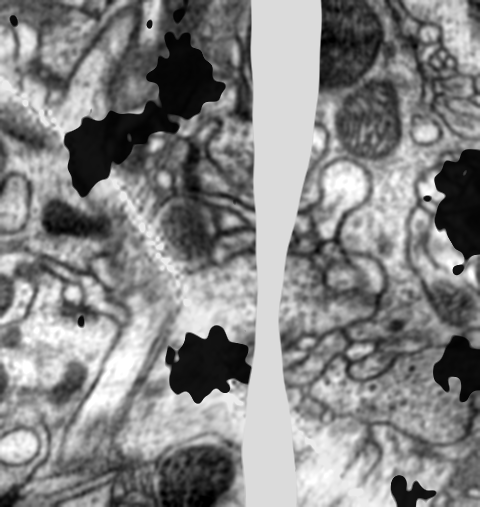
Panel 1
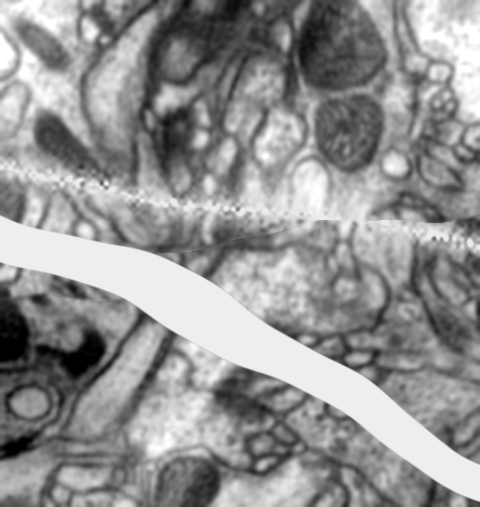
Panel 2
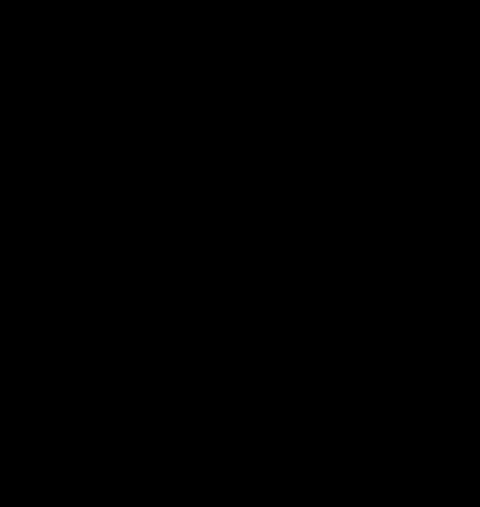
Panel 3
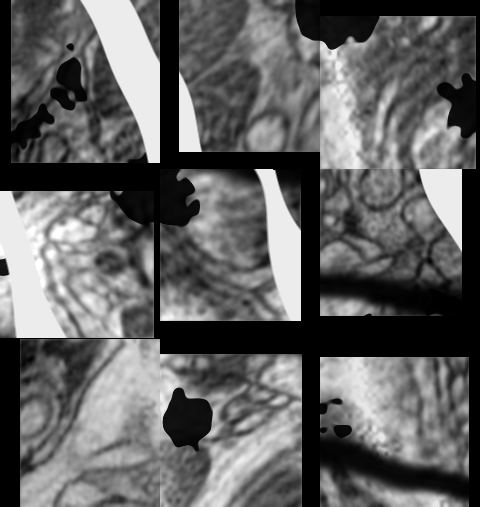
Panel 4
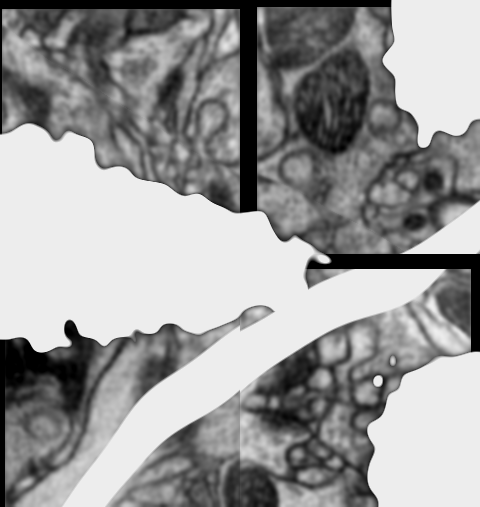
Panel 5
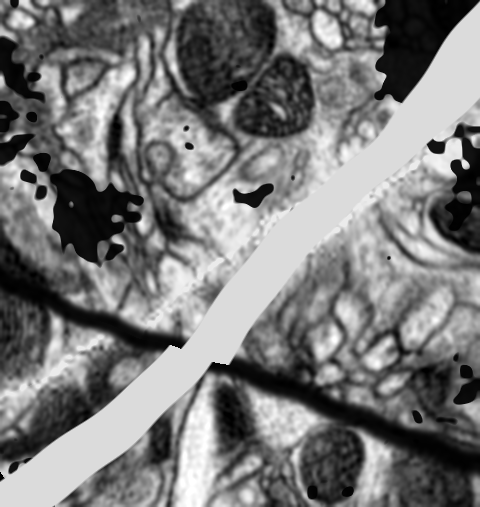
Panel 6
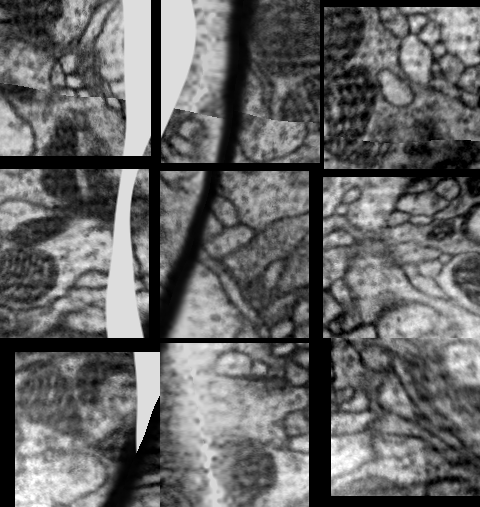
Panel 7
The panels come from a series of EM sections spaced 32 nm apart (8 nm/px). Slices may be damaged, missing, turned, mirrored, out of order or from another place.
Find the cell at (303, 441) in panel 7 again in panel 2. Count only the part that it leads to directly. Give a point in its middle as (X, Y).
(261, 465)

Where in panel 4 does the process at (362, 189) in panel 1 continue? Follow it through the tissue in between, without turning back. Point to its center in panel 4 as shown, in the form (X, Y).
(421, 214)

